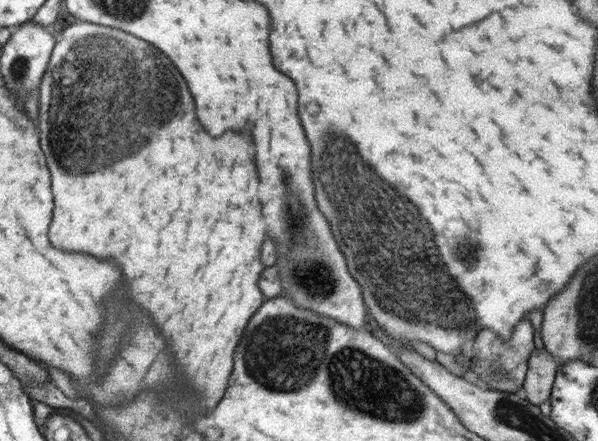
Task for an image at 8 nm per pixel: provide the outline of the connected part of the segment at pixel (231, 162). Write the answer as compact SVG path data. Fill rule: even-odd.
M85 21L67 26L63 29L62 35L61 40L53 48L49 68L42 76L38 90L38 134L41 136L41 148L45 152L46 164L50 171L52 195L55 196L55 210L53 210L53 222L49 226L49 240L55 248L69 250L69 252L83 252L83 254L91 254L91 256L97 256L103 260L115 260L121 266L121 270L125 274L125 282L129 284L131 300L135 304L139 304L145 312L151 314L159 332L171 344L177 366L183 366L183 368L179 368L179 372L183 374L185 380L189 380L189 388L193 388L199 394L199 408L205 408L209 412L209 408L217 406L217 400L221 400L221 396L227 388L229 374L233 372L233 352L243 338L245 326L265 301L260 286L257 286L259 276L263 272L261 244L265 242L265 226L261 220L261 204L257 198L259 176L255 170L255 160L249 152L251 138L247 132L233 132L233 130L225 132L219 138L209 136L195 118L193 98L191 98L181 74L175 70L175 66L169 62L169 58L163 56L151 44L149 44L149 50L145 50L147 48L145 42L135 36L118 28L87 24Z

